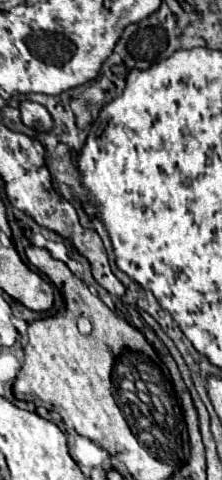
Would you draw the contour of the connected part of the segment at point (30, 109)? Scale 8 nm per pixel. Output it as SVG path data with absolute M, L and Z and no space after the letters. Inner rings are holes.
M21 101L19 105L21 109L21 119L27 127L33 127L37 131L49 131L51 129L51 115L49 111L39 105L39 103L33 103L33 101Z

